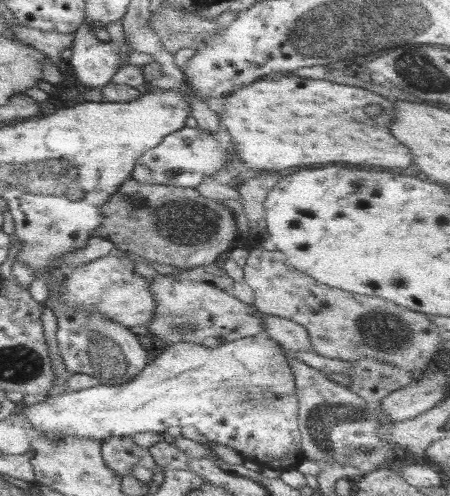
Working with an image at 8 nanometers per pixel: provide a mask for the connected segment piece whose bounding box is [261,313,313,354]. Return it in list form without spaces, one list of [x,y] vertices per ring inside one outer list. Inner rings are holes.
[[[261,313],[267,335],[286,351],[313,350],[307,330],[297,322]]]

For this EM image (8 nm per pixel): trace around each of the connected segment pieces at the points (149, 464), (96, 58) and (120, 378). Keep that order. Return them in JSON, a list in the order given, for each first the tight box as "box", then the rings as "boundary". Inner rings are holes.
[{"box":[101,436,157,478],"boundary":[[[129,436],[104,439],[101,442],[101,456],[106,468],[110,469],[114,476],[120,476],[120,478],[126,474],[133,474],[136,465],[149,469],[152,474],[157,472],[157,465],[150,451],[137,445]]]},{"box":[69,23,120,89],"boundary":[[[87,23],[81,24],[74,32],[74,40],[72,44],[72,57],[69,61],[70,69],[76,72],[76,78],[82,82],[84,86],[90,89],[106,86],[111,82],[111,78],[115,72],[119,70],[120,50],[111,41],[104,42],[98,40],[94,34],[93,27]]]},{"box":[46,293,149,385],"boundary":[[[50,293],[46,306],[49,306],[57,318],[57,341],[63,363],[71,373],[89,374],[98,378],[99,382],[107,385],[117,385],[133,379],[149,362],[148,352],[140,344],[136,335],[129,328],[112,322],[100,313],[89,313],[68,307],[59,298]]]}]

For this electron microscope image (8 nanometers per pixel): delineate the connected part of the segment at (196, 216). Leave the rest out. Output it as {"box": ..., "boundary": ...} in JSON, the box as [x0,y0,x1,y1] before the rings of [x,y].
{"box":[94,176,237,269],"boundary":[[[131,176],[99,209],[103,221],[94,237],[110,240],[117,250],[181,269],[214,263],[228,253],[237,237],[234,212],[193,188],[146,184]]]}

